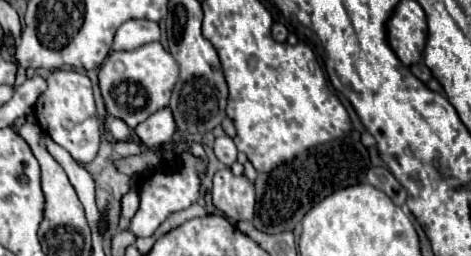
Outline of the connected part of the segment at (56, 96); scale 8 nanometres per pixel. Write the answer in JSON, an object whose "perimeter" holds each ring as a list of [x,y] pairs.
{"perimeter":[[[57,69],[49,75],[47,79],[47,91],[39,97],[37,101],[37,121],[41,123],[43,131],[47,125],[47,135],[59,143],[63,149],[71,153],[71,157],[77,163],[89,163],[95,159],[101,143],[101,131],[99,131],[99,121],[97,121],[97,111],[95,111],[95,101],[93,101],[93,89],[91,81],[87,75],[77,73],[77,71],[63,71]]]}

